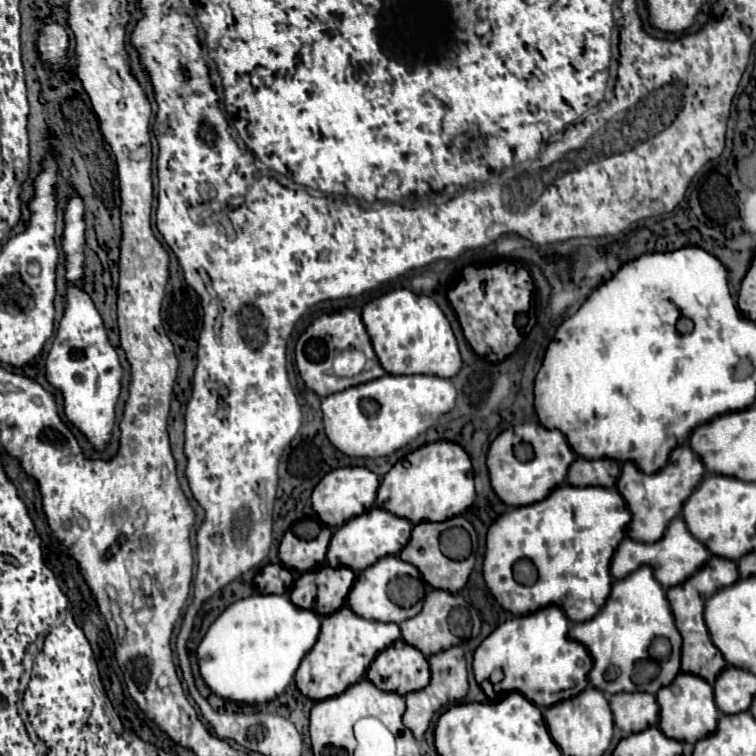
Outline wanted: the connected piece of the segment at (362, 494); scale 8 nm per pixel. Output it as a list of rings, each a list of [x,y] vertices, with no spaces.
[[[341,467],[341,469],[327,473],[317,483],[317,487],[311,493],[311,503],[313,503],[313,509],[319,515],[319,519],[327,527],[337,529],[341,525],[345,525],[349,519],[361,515],[361,511],[369,511],[373,507],[377,487],[379,487],[379,479],[369,469],[365,469],[365,467]]]

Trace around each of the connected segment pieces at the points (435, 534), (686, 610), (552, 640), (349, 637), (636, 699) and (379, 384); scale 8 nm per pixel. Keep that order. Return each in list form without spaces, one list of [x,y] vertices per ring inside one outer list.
[[[421,521],[413,527],[411,531],[411,537],[409,537],[409,543],[401,549],[399,557],[405,559],[407,563],[413,563],[423,579],[433,587],[433,589],[445,589],[449,593],[457,593],[469,579],[471,575],[471,569],[473,569],[473,563],[475,563],[475,557],[471,555],[471,559],[463,559],[463,561],[453,561],[449,557],[445,557],[441,551],[439,551],[439,533],[443,529],[447,529],[449,523],[429,523],[429,521]]]
[[[711,557],[695,575],[691,575],[687,581],[683,581],[681,585],[669,587],[667,589],[667,599],[671,603],[671,611],[677,623],[677,629],[683,637],[683,651],[681,651],[681,671],[689,671],[693,675],[701,675],[701,679],[705,679],[707,683],[713,683],[715,677],[721,673],[721,669],[725,667],[725,659],[721,655],[721,651],[717,651],[717,647],[713,645],[713,641],[709,639],[709,631],[705,627],[703,621],[703,607],[717,589],[733,585],[739,579],[739,571],[737,571],[737,563],[731,559],[721,559],[721,557]]]
[[[543,607],[541,611],[535,611],[531,615],[507,619],[475,649],[473,671],[475,671],[477,683],[481,683],[483,679],[489,679],[493,669],[501,667],[505,671],[505,685],[495,685],[497,693],[517,691],[525,695],[537,707],[551,707],[553,703],[559,703],[561,699],[569,699],[577,695],[577,691],[583,691],[589,685],[587,673],[593,661],[589,659],[589,653],[585,651],[581,643],[567,637],[567,631],[569,631],[569,619],[565,619],[565,613],[559,607]]]
[[[343,605],[333,615],[321,619],[321,635],[315,647],[301,661],[295,673],[295,683],[299,691],[313,701],[335,697],[353,683],[361,681],[369,663],[377,657],[377,653],[389,647],[389,643],[395,643],[399,637],[401,637],[399,625],[361,619],[347,605]]]
[[[621,693],[609,699],[615,727],[625,733],[639,733],[657,725],[657,701],[645,693]]]
[[[383,375],[321,401],[329,441],[349,457],[385,457],[427,431],[455,405],[455,387],[433,375]]]

